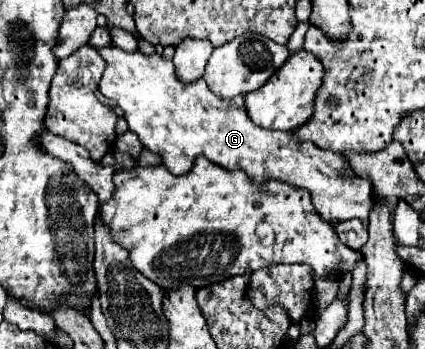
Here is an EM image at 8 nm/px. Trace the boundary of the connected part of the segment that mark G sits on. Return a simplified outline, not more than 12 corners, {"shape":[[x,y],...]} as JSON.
{"shape":[[105,45],[99,91],[173,175],[205,155],[363,219],[371,183],[339,153],[263,131],[245,97]]}

